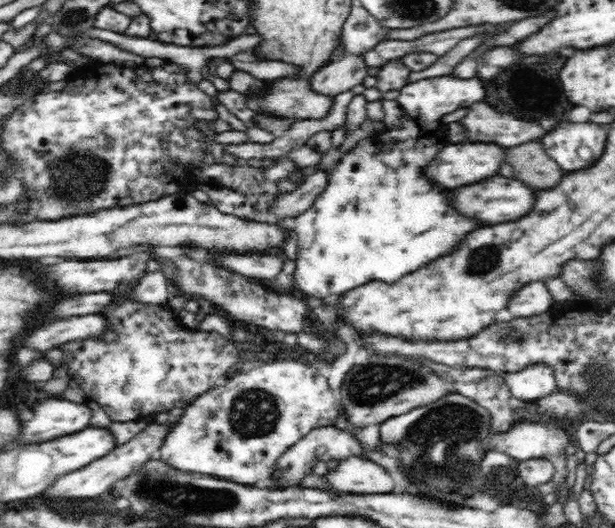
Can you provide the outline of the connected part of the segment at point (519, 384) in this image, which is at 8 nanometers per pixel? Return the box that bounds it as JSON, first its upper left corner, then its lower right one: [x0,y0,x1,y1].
[502,363,556,404]

